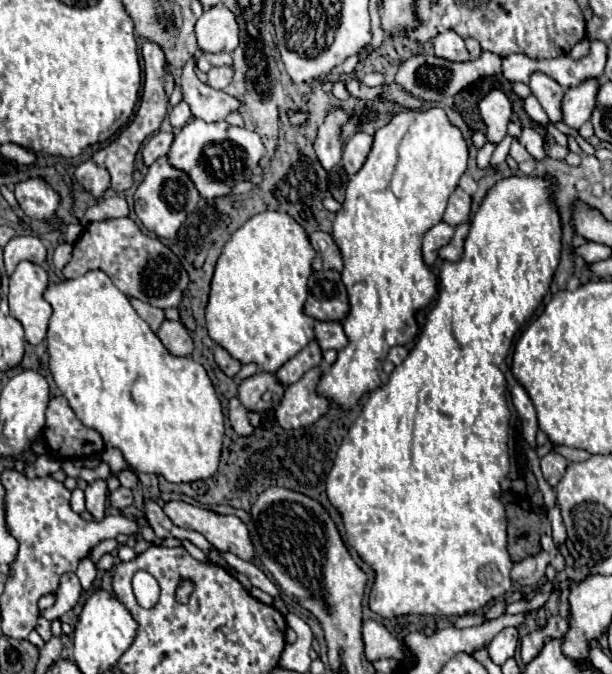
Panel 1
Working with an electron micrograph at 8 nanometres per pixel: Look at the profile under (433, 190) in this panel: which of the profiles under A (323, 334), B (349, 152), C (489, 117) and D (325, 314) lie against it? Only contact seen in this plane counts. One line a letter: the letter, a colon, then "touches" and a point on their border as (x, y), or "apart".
A: touches (346, 337)
B: touches (366, 157)
C: apart
D: touches (348, 297)

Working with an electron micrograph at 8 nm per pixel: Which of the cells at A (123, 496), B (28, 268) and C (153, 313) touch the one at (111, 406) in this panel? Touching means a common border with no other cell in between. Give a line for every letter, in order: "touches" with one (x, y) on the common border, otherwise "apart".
A: apart
B: touches (51, 309)
C: touches (140, 316)

